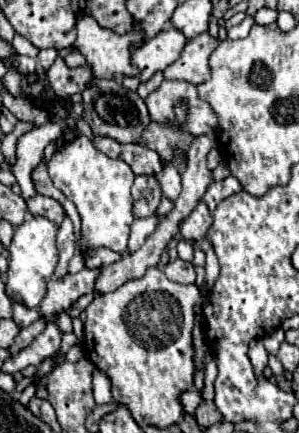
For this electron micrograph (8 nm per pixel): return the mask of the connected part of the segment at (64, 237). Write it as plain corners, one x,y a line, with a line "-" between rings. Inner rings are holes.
64,219
64,223
58,227
58,237
56,237
56,245
60,251
60,261
56,267
56,277
62,277
68,273
68,261
72,259
74,251
76,251
76,239
74,239
74,231
72,231
72,221

